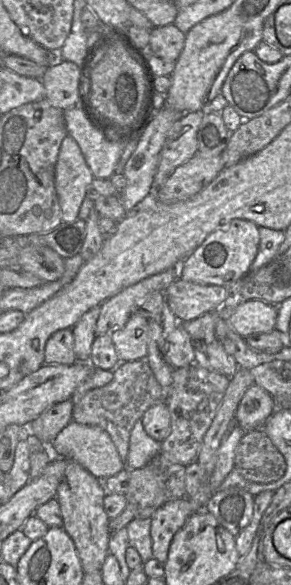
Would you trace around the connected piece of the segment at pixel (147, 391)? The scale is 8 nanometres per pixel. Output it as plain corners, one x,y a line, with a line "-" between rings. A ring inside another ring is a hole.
147,360
119,362
113,370
113,379
106,385
87,391
82,397
71,397
74,402
72,420
98,426
111,437
120,458
126,463
131,431
135,423
153,405
165,401
165,392
157,381

